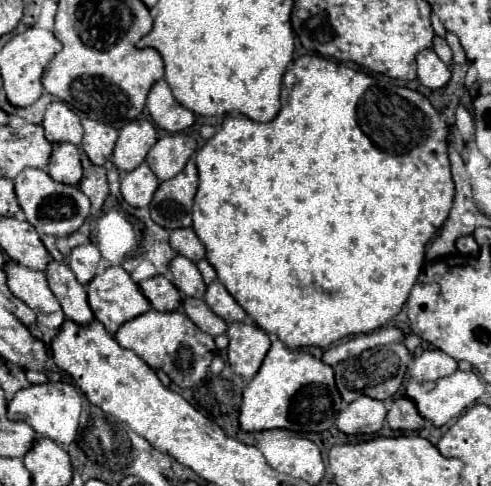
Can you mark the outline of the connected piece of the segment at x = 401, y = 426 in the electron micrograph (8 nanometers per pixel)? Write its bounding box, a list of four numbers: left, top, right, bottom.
[387,398,425,432]

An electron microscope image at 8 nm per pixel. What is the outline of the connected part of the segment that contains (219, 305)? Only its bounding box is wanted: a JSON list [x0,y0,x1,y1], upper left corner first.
[205,280,245,322]

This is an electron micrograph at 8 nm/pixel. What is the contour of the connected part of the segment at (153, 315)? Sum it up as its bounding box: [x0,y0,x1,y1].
[113,308,215,388]

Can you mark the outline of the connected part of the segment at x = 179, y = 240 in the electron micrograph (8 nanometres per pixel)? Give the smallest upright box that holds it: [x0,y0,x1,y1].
[169,228,205,262]

